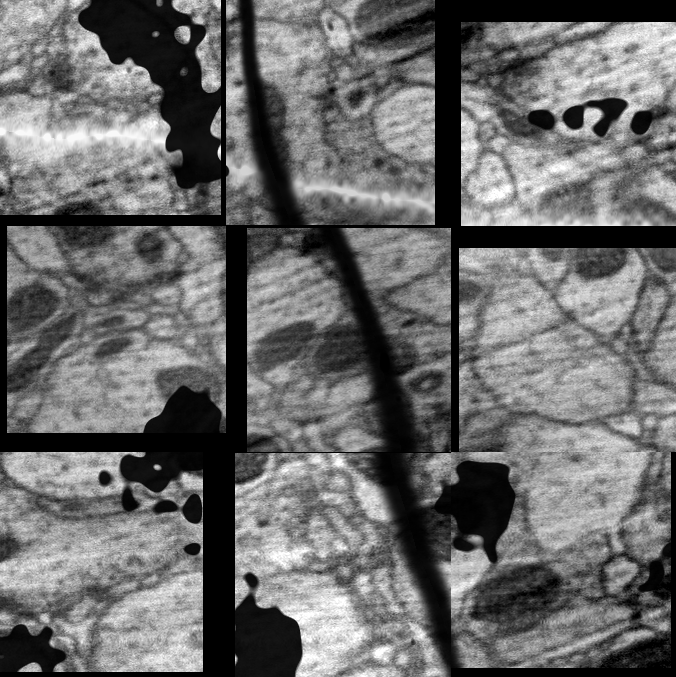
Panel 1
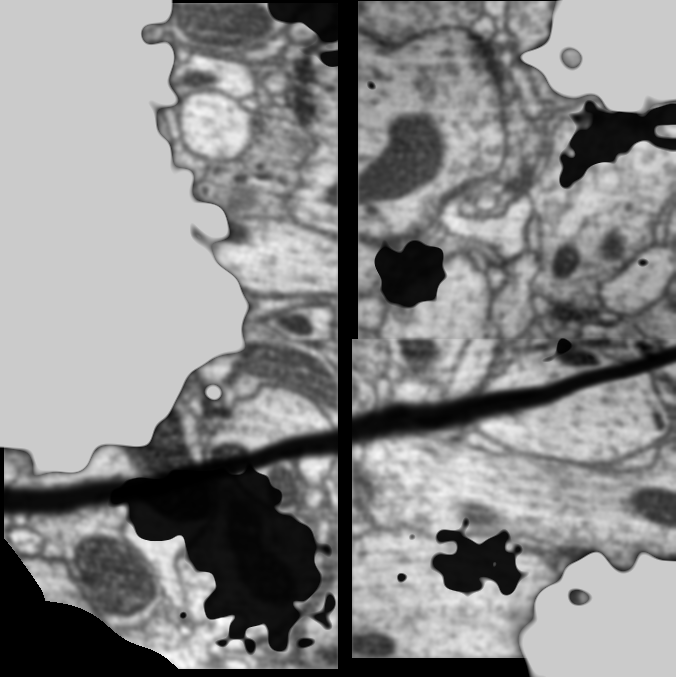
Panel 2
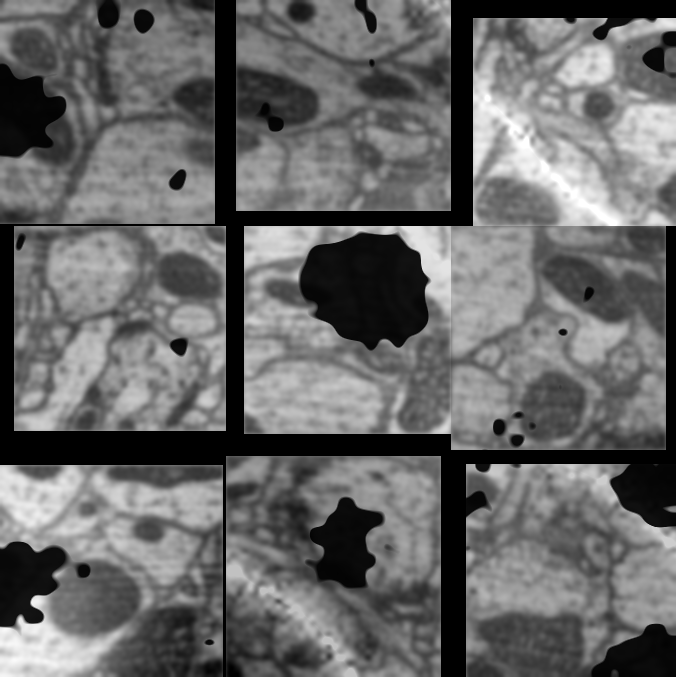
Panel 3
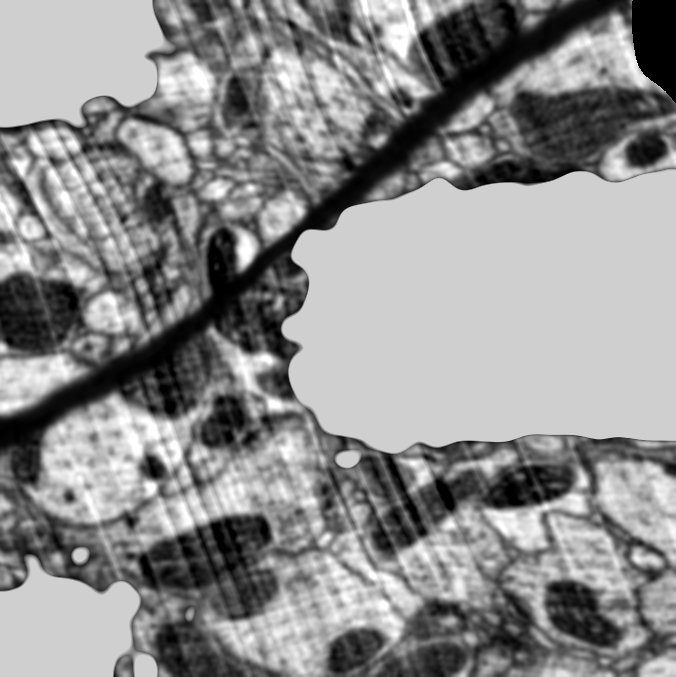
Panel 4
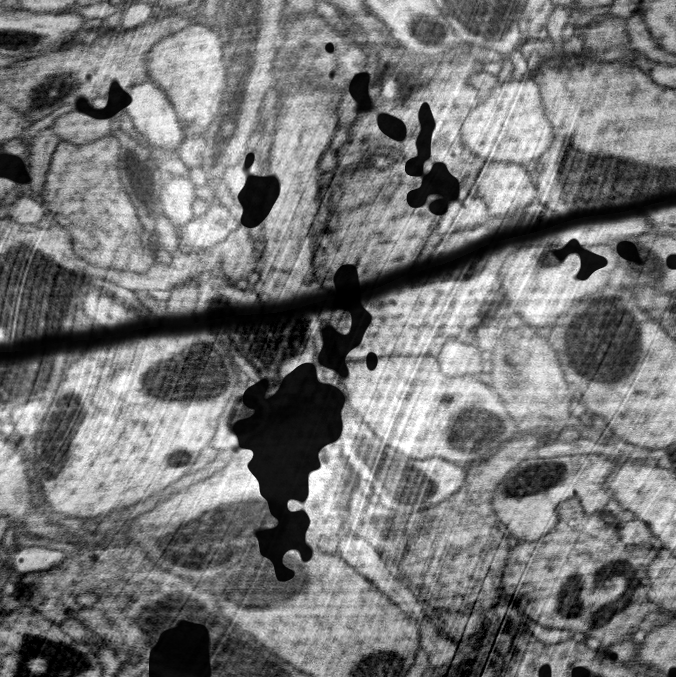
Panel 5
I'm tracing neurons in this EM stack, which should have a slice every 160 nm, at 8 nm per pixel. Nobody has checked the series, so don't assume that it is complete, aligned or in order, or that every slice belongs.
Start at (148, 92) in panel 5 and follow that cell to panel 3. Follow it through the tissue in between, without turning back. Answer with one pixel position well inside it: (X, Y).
(450, 369)

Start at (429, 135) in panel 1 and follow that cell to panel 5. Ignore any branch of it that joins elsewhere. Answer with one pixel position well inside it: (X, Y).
(513, 122)

